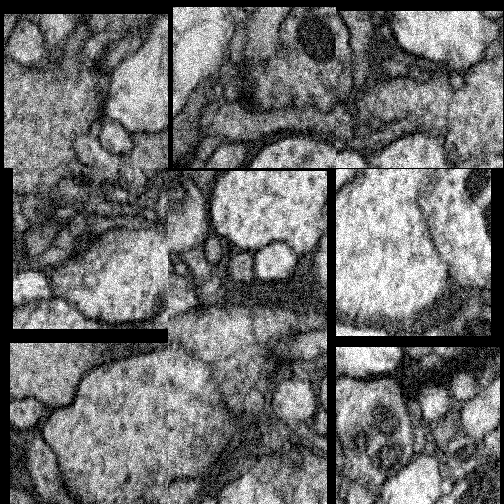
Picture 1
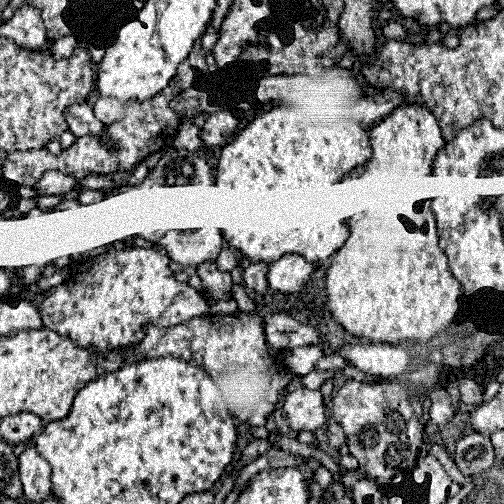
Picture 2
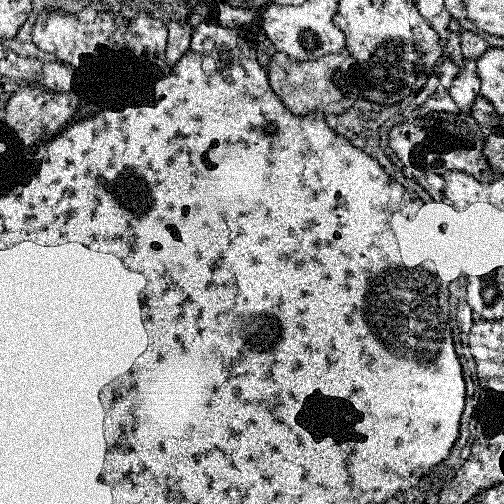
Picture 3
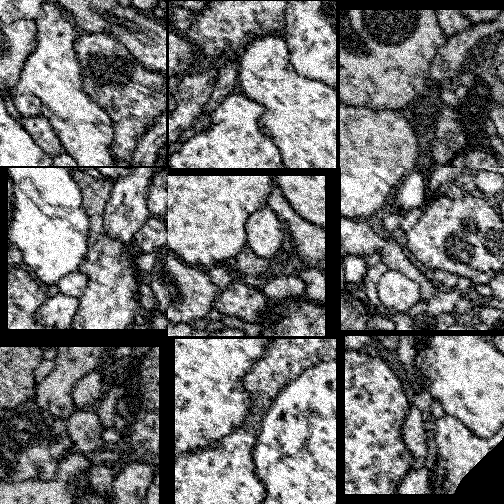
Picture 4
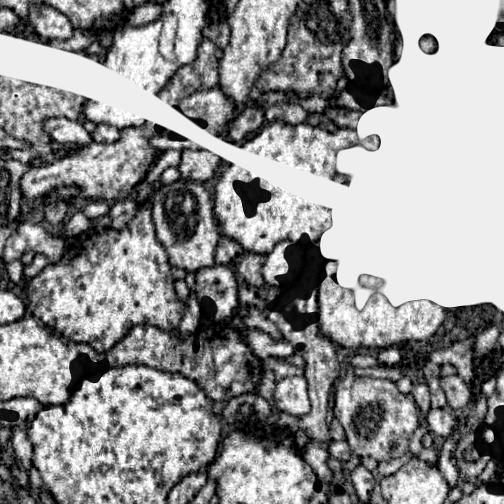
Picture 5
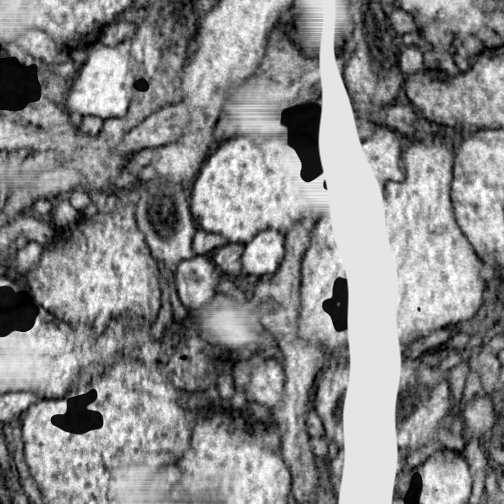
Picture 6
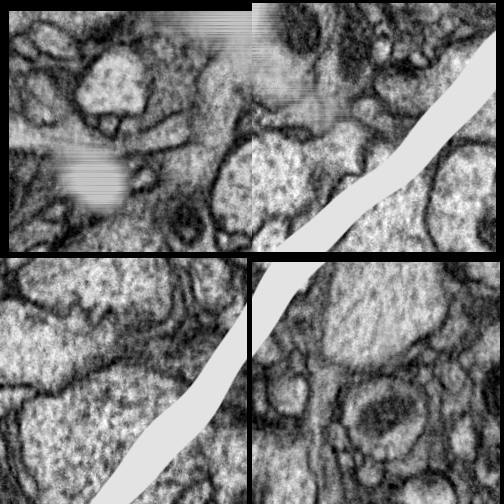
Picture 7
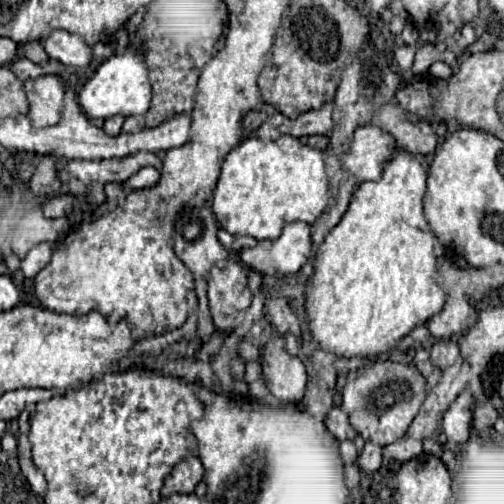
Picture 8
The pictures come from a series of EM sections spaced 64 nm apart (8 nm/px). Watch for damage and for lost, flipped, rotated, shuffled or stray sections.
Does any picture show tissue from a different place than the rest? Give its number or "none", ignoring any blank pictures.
3

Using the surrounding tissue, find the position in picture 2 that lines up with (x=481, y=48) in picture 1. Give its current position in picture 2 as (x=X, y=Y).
(x=477, y=9)

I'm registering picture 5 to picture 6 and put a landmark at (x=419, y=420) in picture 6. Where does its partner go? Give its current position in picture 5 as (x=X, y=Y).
(x=390, y=430)

